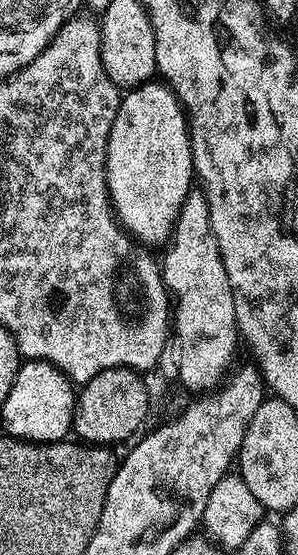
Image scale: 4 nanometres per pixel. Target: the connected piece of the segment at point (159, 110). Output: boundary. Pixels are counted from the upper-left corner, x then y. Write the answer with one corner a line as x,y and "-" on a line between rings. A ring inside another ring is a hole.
152,80
128,89
119,103
119,115
113,120
107,145
107,190
111,193
111,205
123,228
140,243
166,243
175,226
175,220
185,202
185,196
193,189
195,165
191,163
191,132
187,128
187,116
179,98
170,86

